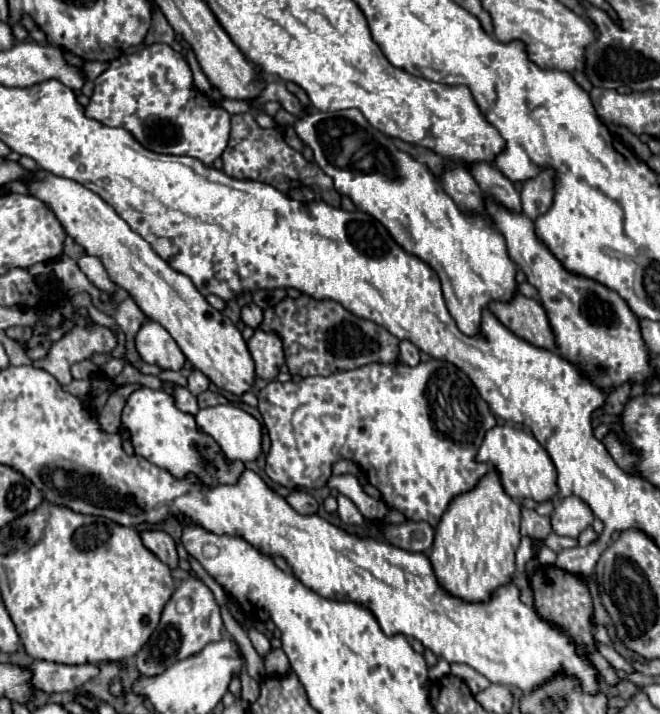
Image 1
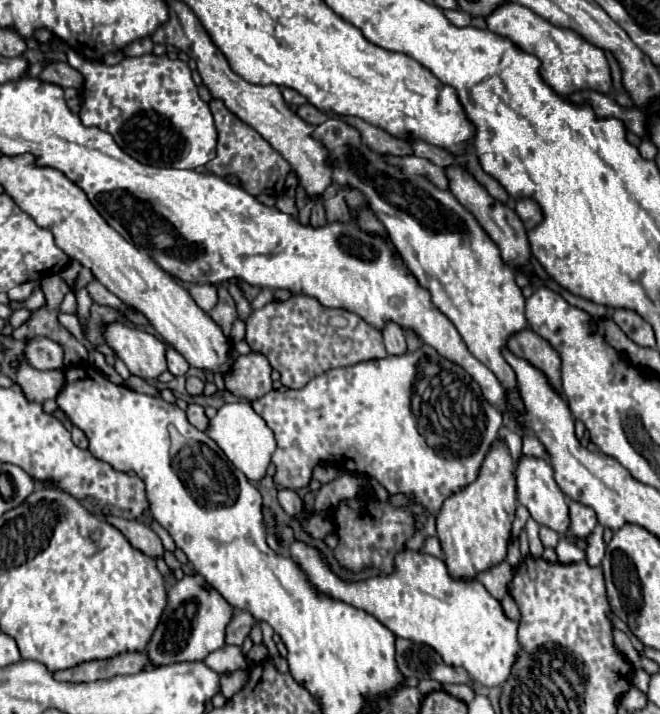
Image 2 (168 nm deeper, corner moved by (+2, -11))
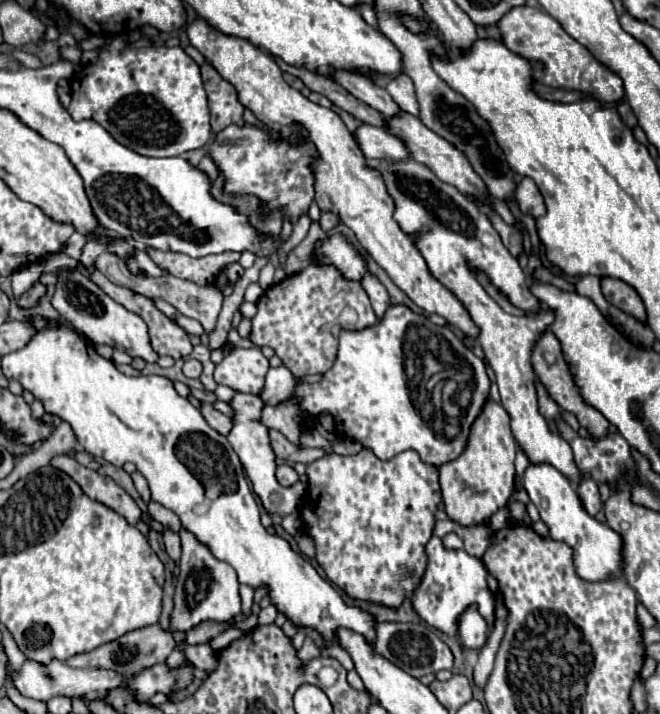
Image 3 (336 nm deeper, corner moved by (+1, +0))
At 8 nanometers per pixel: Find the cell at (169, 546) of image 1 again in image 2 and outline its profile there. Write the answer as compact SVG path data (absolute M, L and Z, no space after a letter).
M106 516L106 520L114 528L118 528L134 548L142 550L144 554L148 554L152 558L164 554L164 546L160 542L160 538L144 522L140 522L140 520L124 520L124 518L118 518L118 516Z

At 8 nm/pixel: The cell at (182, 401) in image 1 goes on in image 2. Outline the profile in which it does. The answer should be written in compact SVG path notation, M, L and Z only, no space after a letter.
M190 404L188 410L186 410L186 416L188 416L188 422L192 426L196 426L198 430L206 430L208 428L208 416L204 414L204 408L200 404Z

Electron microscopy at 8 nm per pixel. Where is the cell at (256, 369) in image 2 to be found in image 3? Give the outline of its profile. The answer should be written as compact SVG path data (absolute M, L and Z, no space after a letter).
M257 347L233 349L215 367L215 381L235 391L261 395L267 371L269 361Z

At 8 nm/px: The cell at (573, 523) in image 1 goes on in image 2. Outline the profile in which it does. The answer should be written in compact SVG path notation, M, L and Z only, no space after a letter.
M570 502L570 536L578 536L578 538L586 538L594 526L598 524L596 520L596 512L590 506L584 506L580 502Z

